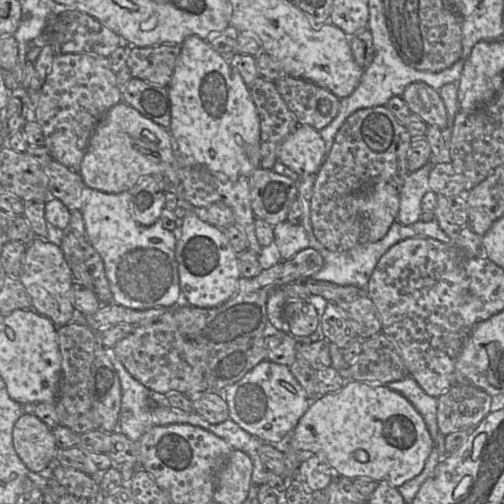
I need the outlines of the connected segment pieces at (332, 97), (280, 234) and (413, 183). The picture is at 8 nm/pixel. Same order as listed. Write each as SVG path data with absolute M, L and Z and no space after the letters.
M285 75L275 80L274 83L288 108L296 116L299 125L310 125L320 131L326 127L339 112L340 98L329 90L310 81Z
M287 220L274 227L274 244L277 246L282 260L290 260L298 252L310 247L303 226L301 224L293 225Z
M430 161L405 178L399 192L400 207L397 221L400 224L407 226L419 221L422 213L421 200L430 191L428 180L432 167L433 163Z

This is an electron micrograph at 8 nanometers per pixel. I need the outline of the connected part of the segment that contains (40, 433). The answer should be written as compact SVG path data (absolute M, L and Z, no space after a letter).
M34 413L23 414L13 428L16 453L26 467L35 473L47 473L55 465L58 447L52 428Z

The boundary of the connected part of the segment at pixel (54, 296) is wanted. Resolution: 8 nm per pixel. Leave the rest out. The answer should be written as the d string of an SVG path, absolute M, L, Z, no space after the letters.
M34 239L27 245L19 280L31 297L32 306L37 313L48 317L56 327L72 321L75 314L71 289L74 279L61 247Z

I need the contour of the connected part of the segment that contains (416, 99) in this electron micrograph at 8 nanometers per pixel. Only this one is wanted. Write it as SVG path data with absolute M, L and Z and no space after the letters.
M413 82L405 88L401 97L411 113L419 115L428 125L440 130L447 127L446 107L438 90L424 82Z

